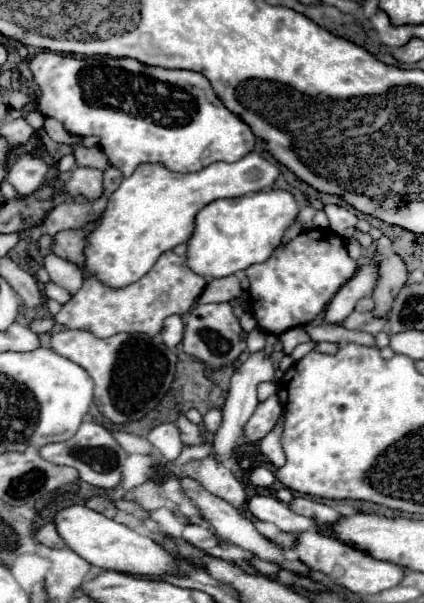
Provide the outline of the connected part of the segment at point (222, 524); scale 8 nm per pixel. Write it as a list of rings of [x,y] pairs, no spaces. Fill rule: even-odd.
[[[180,478],[180,488],[182,488],[182,492],[196,504],[196,508],[200,508],[204,520],[214,528],[214,532],[218,534],[220,540],[230,542],[230,544],[234,544],[234,546],[238,546],[238,548],[242,548],[242,550],[248,550],[248,552],[254,554],[256,558],[266,560],[266,562],[272,562],[272,564],[276,564],[276,566],[280,566],[280,568],[284,568],[284,570],[288,570],[288,572],[292,572],[292,574],[296,574],[296,576],[310,576],[312,570],[310,570],[304,562],[300,562],[300,560],[286,560],[282,548],[276,546],[274,542],[270,542],[268,538],[264,538],[264,536],[256,530],[256,526],[252,524],[252,520],[248,520],[242,512],[238,512],[234,506],[230,506],[230,504],[224,502],[222,498],[218,498],[218,496],[210,494],[208,490],[204,490],[196,480],[192,480],[192,478]]]

